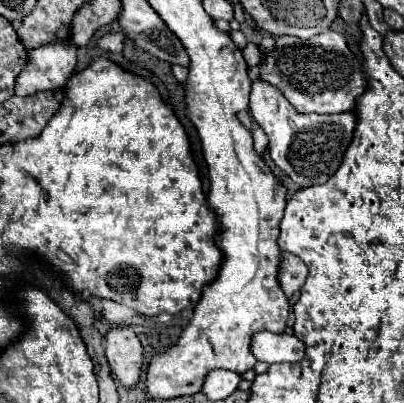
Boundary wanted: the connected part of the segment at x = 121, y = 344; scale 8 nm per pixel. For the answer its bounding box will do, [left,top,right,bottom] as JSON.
[105,327,143,387]

